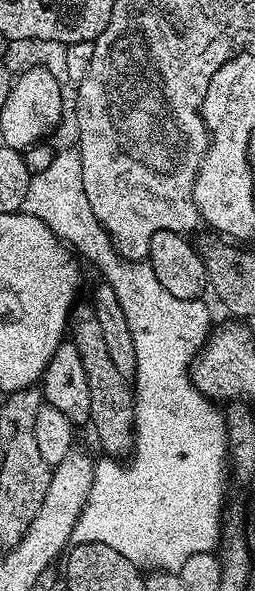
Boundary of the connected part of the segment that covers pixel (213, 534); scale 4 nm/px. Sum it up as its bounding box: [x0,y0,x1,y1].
[69,243,228,573]

